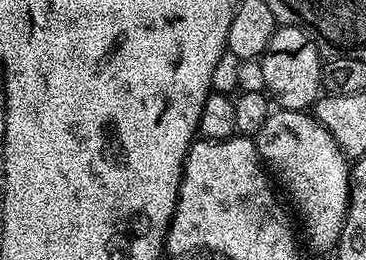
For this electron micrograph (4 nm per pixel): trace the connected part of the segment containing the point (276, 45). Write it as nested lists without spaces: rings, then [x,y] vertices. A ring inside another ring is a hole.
[[[279,26],[267,51],[261,56],[266,93],[276,107],[284,110],[302,110],[314,107],[321,94],[321,55],[319,47],[309,35],[296,26]]]

